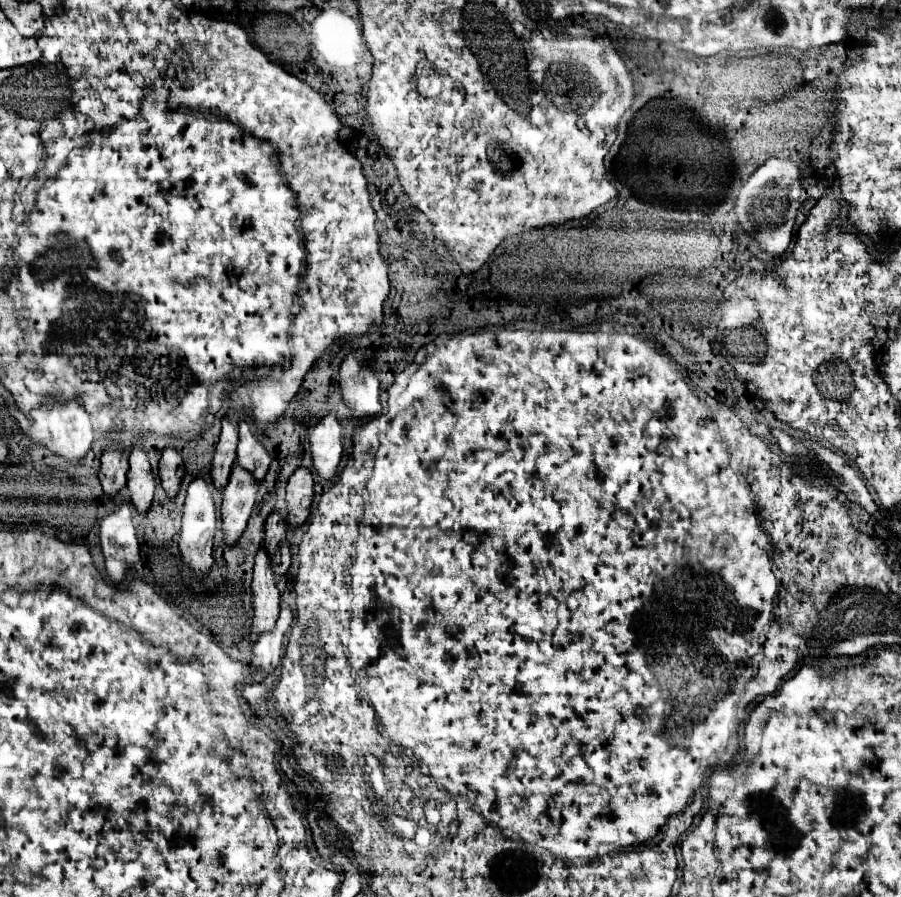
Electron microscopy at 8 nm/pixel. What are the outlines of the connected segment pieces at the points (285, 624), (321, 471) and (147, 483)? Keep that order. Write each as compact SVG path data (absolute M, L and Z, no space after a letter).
M282 604L280 618L272 632L260 636L260 640L252 648L252 660L250 666L264 670L266 678L272 678L272 672L278 668L284 652L284 636L292 624L292 612L286 604Z
M328 414L326 418L322 418L308 440L316 476L322 482L332 480L342 458L342 430L336 416Z
M134 448L130 454L130 470L128 470L128 492L130 502L138 512L146 512L152 506L154 496L154 476L148 462L148 454L140 448Z

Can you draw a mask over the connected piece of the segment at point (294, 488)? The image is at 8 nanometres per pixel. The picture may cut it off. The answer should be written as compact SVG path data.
M298 468L290 480L288 480L288 488L286 488L286 504L288 504L288 518L286 522L290 526L300 526L306 522L308 514L310 514L310 506L312 506L312 492L314 480L310 470L306 468Z

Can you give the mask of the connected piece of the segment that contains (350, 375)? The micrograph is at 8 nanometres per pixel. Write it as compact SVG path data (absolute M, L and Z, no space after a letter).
M348 356L338 372L342 400L350 408L352 418L370 418L382 412L380 382L374 370L364 368Z

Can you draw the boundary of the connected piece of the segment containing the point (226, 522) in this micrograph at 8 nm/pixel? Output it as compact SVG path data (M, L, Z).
M234 466L230 482L224 488L224 498L220 506L224 542L228 546L234 546L246 528L256 502L256 490L258 484L250 476L250 472L242 470L240 466Z

